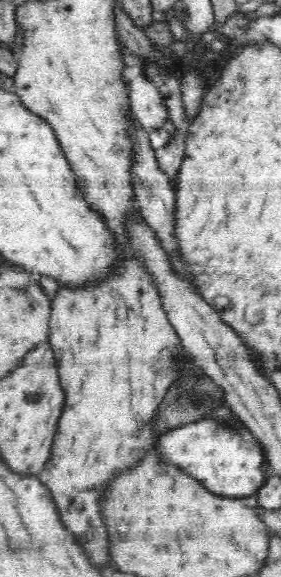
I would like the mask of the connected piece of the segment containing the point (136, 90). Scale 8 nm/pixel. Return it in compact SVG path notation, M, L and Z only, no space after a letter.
M136 75L128 81L128 86L132 115L138 124L148 132L163 129L165 121L169 121L169 107L155 83L143 75Z

